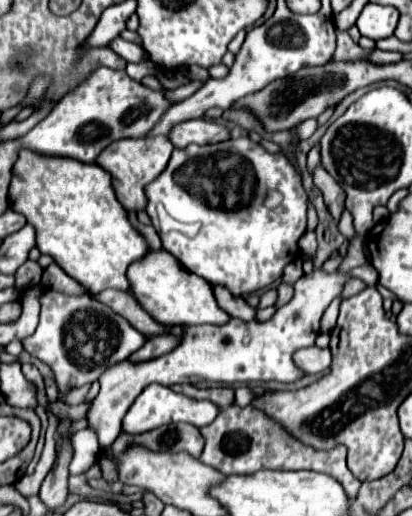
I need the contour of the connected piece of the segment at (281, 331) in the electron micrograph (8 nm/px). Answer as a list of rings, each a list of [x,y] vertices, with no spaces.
[[[371,263],[355,267],[347,275],[339,275],[337,271],[327,275],[321,269],[313,271],[309,275],[303,275],[293,283],[293,299],[279,307],[275,315],[269,321],[239,321],[231,319],[227,325],[213,327],[213,325],[197,325],[189,327],[183,333],[181,343],[167,355],[161,355],[157,359],[133,363],[133,361],[121,361],[119,365],[111,365],[107,373],[101,373],[99,383],[101,391],[93,399],[93,407],[87,415],[89,427],[99,433],[99,445],[107,447],[115,437],[121,433],[121,421],[127,413],[127,409],[133,405],[137,395],[151,383],[161,383],[165,387],[171,387],[175,383],[245,383],[245,381],[281,381],[291,383],[303,377],[303,371],[295,367],[293,353],[301,347],[311,347],[319,335],[319,321],[327,305],[337,297],[343,289],[343,283],[349,277],[359,277],[367,286],[378,285],[379,276]]]

